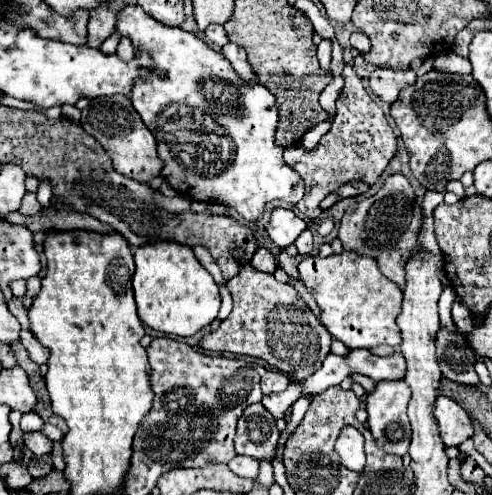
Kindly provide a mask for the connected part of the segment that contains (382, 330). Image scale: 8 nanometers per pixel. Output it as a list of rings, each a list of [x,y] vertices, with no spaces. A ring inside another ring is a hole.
[[[343,251],[331,257],[307,255],[299,263],[299,277],[321,309],[321,323],[349,349],[399,345],[401,337],[395,319],[401,309],[403,291],[393,281],[383,277],[373,257],[357,255],[351,251]]]

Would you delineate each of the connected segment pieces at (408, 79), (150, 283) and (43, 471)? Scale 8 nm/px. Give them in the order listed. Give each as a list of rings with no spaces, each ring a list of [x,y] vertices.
[[[377,69],[369,77],[371,91],[385,103],[395,103],[399,91],[415,83],[415,71],[391,71],[391,69]]]
[[[155,241],[135,249],[133,291],[141,321],[161,333],[189,337],[205,329],[219,313],[221,295],[211,273],[197,261],[191,247],[175,241]]]
[[[35,458],[28,465],[27,469],[34,479],[41,478],[52,470],[52,462],[43,458]]]

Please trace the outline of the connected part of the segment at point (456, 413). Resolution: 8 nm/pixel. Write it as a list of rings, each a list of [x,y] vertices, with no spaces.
[[[437,397],[435,419],[439,427],[439,437],[445,445],[461,445],[473,435],[473,421],[467,411],[449,397]]]

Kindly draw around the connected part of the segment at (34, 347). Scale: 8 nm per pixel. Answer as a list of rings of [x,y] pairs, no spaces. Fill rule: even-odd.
[[[21,329],[21,343],[25,345],[25,349],[29,351],[29,355],[31,355],[31,359],[33,359],[35,363],[39,363],[39,365],[41,365],[41,363],[47,363],[47,359],[49,359],[49,349],[43,347],[29,329]]]

